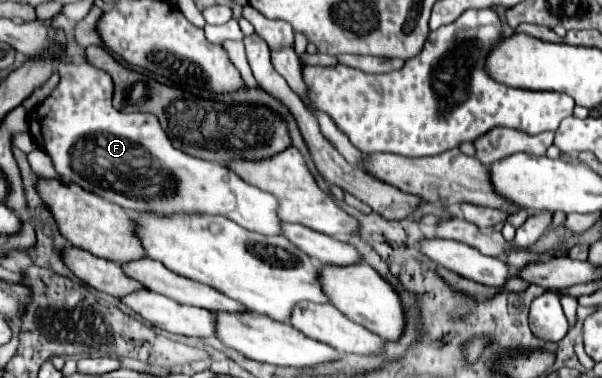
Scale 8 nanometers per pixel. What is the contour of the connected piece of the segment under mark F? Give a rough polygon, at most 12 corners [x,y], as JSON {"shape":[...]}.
{"shape":[[59,64],[29,134],[63,180],[135,212],[281,234],[271,194]]}

